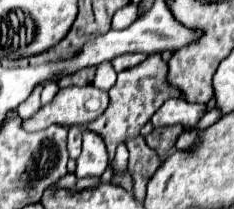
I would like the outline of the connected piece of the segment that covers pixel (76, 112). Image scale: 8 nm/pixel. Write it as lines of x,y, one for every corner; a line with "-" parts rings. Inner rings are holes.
87,84
83,88
69,86
59,90
55,100
47,106
43,106
35,116
29,120
23,120
23,128
27,132
45,130
51,124
59,126
85,126
93,122
99,114
105,112
109,104
107,92
95,88
93,84

